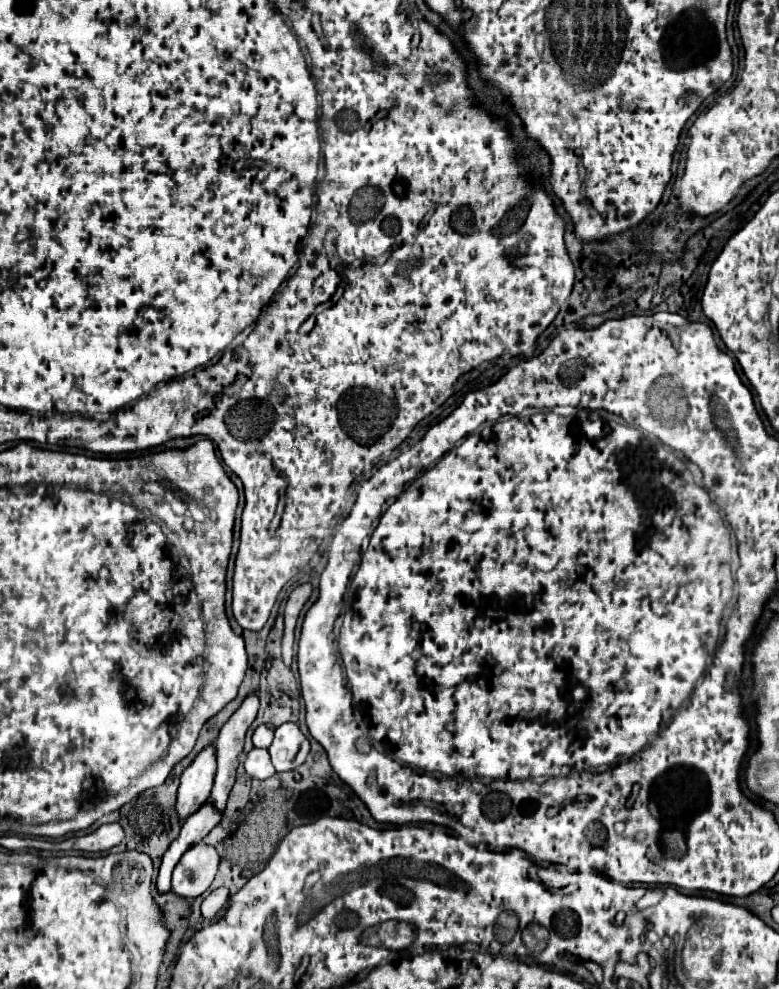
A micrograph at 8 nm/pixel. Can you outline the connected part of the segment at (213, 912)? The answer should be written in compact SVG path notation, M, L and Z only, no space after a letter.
M216 888L216 890L212 890L212 892L204 898L204 902L202 902L202 916L204 916L206 920L216 918L216 916L226 908L228 896L230 896L230 892L228 892L226 888Z

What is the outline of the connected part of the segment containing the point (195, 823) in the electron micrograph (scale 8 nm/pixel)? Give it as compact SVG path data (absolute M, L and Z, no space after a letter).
M206 802L196 814L192 814L182 830L180 836L170 844L170 848L166 850L162 864L160 864L160 872L158 872L158 880L156 880L156 888L160 894L170 892L170 878L172 878L172 870L176 866L176 862L182 858L182 854L192 848L194 844L198 844L218 822L220 822L220 814L214 810L214 806L210 806L210 802Z

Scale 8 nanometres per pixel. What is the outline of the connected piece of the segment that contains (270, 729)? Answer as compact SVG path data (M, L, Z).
M260 724L256 730L254 730L254 736L252 736L252 742L256 748L268 748L272 744L272 738L274 738L274 726L270 724Z

